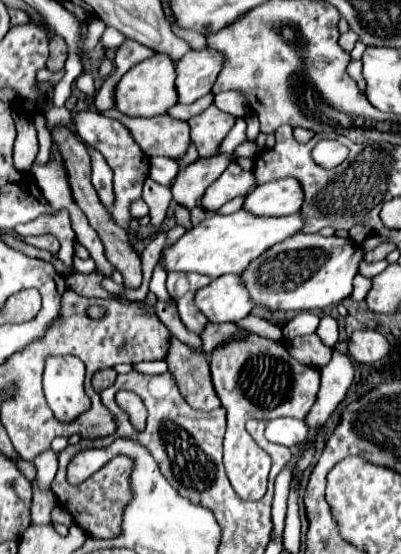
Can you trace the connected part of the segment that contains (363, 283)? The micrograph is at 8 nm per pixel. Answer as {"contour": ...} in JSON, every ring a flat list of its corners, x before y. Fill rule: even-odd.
{"contour":[[357,276,357,278,355,278,355,282,353,282,353,286,355,286,355,290,353,290,353,294,351,294,351,300,361,302,361,300,367,296,367,292,371,290,371,278]]}

